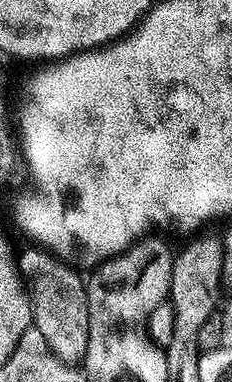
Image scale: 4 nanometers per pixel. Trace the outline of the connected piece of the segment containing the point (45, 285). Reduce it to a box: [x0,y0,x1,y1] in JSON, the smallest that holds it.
[16,245,92,366]

